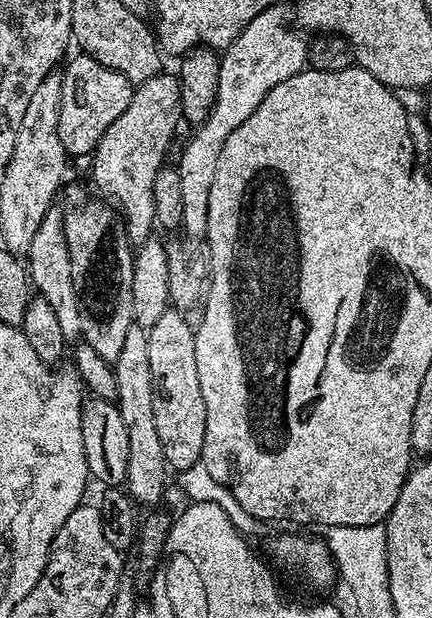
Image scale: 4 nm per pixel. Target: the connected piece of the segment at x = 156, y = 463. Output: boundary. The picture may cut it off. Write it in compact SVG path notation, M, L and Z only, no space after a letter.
M134 326L127 330L127 338L123 341L123 348L119 353L117 363L113 365L113 373L117 379L117 399L115 401L119 414L123 414L123 423L127 426L127 443L131 450L127 453L127 474L125 484L130 497L138 505L157 506L162 502L161 495L165 492L165 472L167 465L163 458L163 446L159 443L159 434L155 431L155 398L151 390L151 365L147 338L149 337L146 329Z

